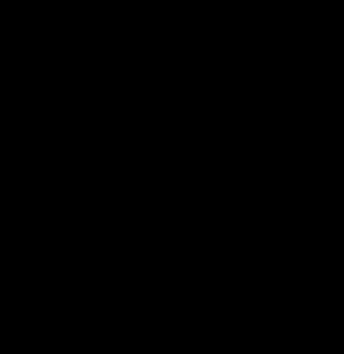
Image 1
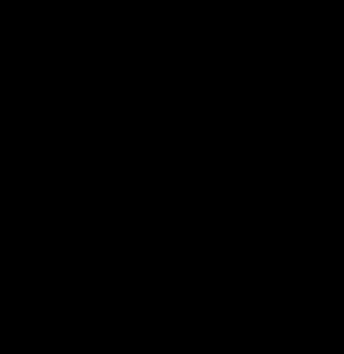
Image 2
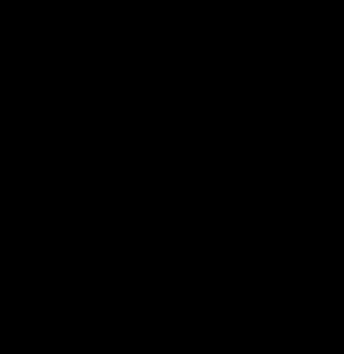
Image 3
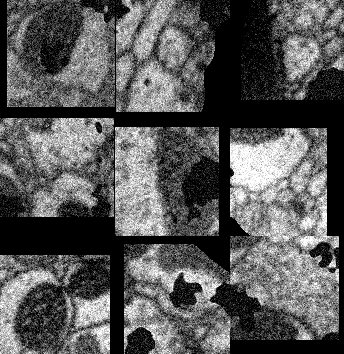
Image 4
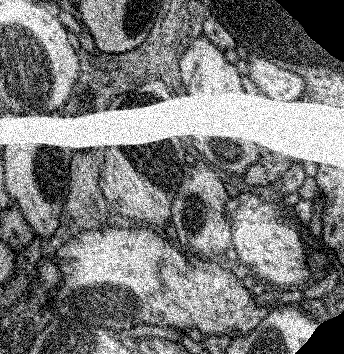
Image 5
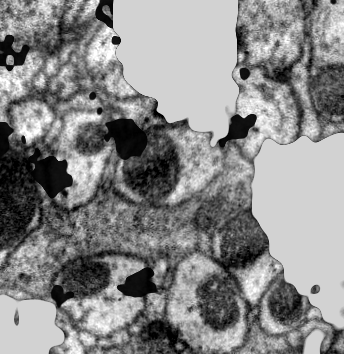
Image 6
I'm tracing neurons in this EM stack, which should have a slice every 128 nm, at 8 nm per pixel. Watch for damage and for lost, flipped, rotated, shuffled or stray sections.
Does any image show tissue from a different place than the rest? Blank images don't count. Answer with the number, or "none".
none

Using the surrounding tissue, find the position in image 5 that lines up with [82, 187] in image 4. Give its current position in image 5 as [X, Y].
[218, 237]

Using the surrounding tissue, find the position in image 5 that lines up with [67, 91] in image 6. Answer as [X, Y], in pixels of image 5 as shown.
[277, 174]

